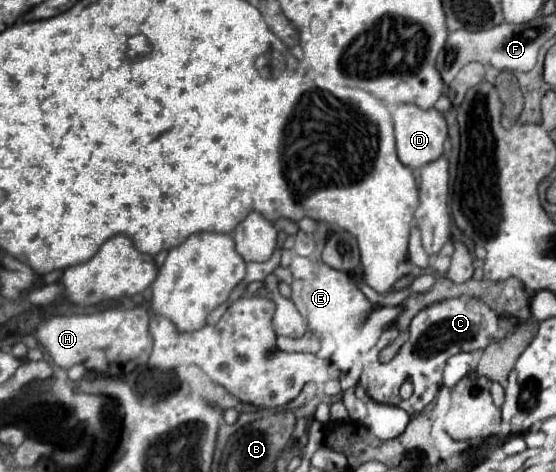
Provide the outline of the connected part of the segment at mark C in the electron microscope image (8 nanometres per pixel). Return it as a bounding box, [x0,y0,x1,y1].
[359,296,517,416]

